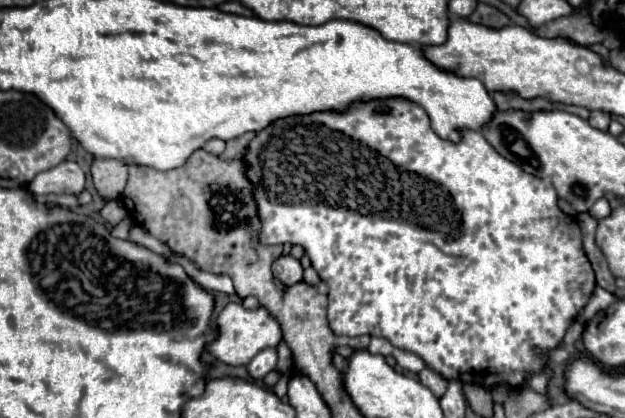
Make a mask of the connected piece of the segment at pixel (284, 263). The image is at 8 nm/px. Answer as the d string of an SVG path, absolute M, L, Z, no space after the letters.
M282 254L280 258L276 258L274 264L272 264L272 272L286 286L292 286L292 284L296 284L296 282L302 280L302 264L292 254Z

